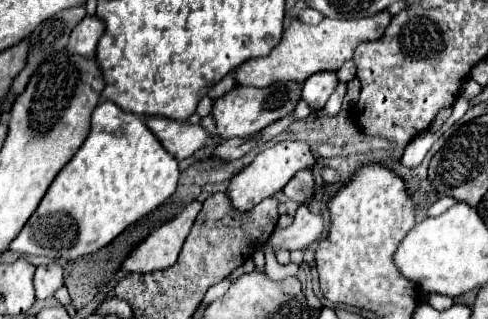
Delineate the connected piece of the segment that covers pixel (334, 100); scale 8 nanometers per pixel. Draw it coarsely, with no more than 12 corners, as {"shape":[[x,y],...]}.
{"shape":[[345,83],[335,87],[335,93],[329,97],[323,107],[325,115],[337,117],[341,111]]}

